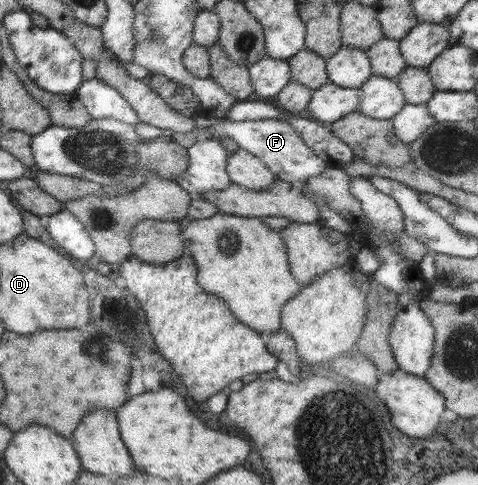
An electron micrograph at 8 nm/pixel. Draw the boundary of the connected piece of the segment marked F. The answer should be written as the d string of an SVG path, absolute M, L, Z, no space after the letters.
M219 119L217 124L205 129L211 131L215 136L227 135L236 142L239 149L246 150L249 154L261 159L263 164L275 174L275 178L299 185L307 178L317 176L327 163L321 160L313 151L303 143L295 129L285 122L277 119L255 120L255 121L229 121Z

